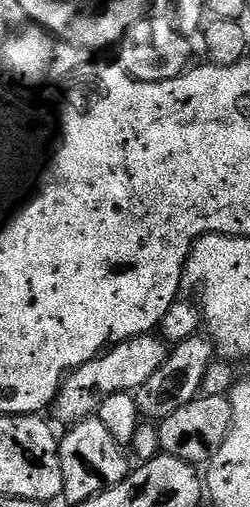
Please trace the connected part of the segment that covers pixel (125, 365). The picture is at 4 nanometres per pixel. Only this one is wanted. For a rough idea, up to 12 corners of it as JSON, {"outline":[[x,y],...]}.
{"outline":[[157,333],[125,339],[65,376],[51,414],[94,418],[163,369]]}

